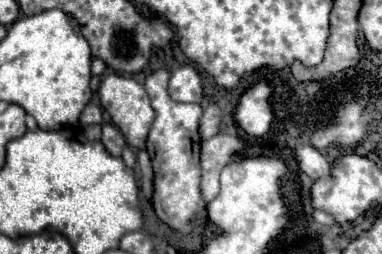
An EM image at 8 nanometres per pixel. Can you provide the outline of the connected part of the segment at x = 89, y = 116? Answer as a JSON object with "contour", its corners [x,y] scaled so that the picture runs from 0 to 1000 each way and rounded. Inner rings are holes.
{"contour":[[[236,402],[209,449],[209,496],[230,488],[267,488],[267,433],[246,402]]]}

